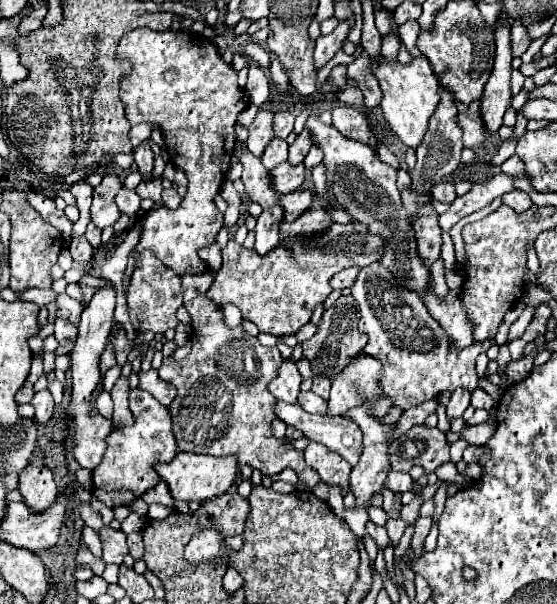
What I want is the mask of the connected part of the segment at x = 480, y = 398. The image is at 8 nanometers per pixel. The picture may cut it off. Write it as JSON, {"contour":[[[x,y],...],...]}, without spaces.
{"contour":[[[476,389],[476,395],[472,397],[472,405],[476,409],[486,409],[486,411],[492,411],[494,409],[494,401],[488,393],[484,393],[482,389]]]}

